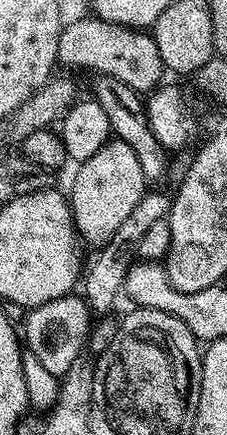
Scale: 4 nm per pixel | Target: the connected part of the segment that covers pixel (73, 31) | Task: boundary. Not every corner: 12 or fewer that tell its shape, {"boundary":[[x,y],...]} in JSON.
{"boundary":[[86,17],[58,62],[150,93],[165,79],[154,34]]}

